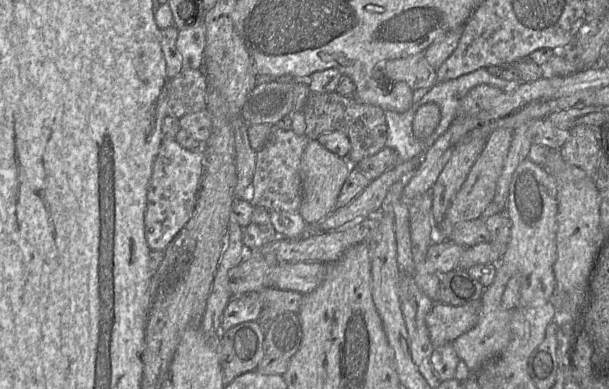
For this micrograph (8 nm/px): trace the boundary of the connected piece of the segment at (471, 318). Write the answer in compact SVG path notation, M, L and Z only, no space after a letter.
M480 299L463 306L436 303L426 316L431 343L435 348L452 343L479 321Z

